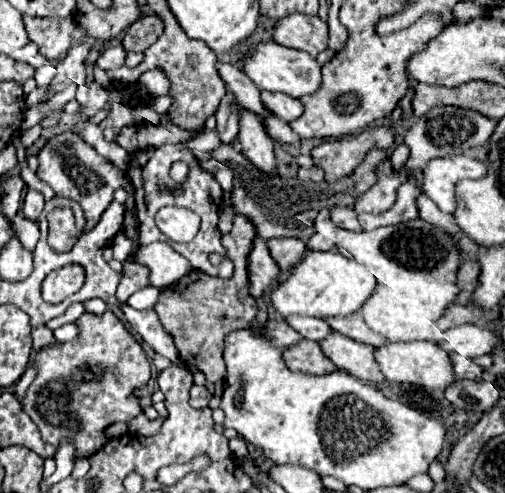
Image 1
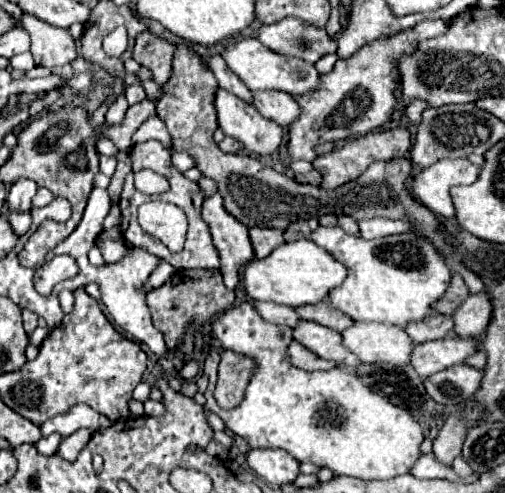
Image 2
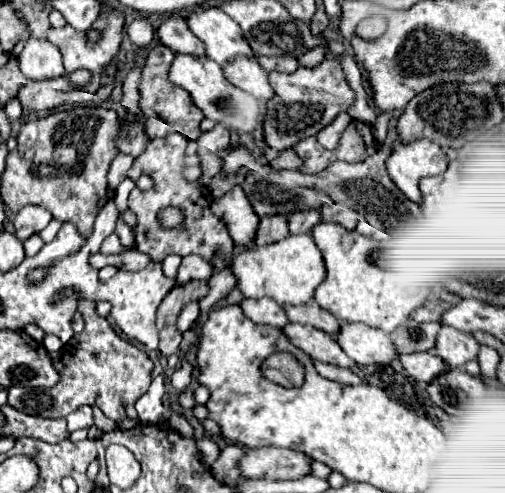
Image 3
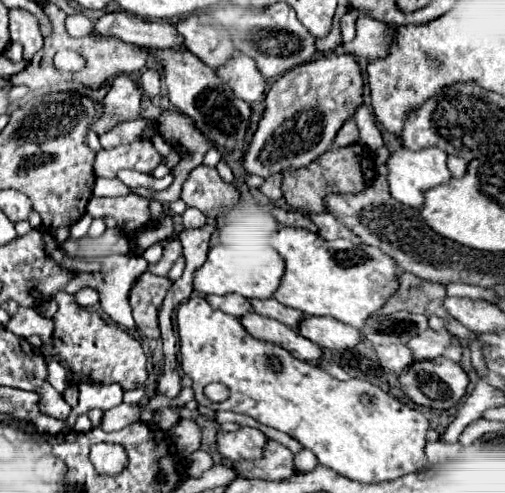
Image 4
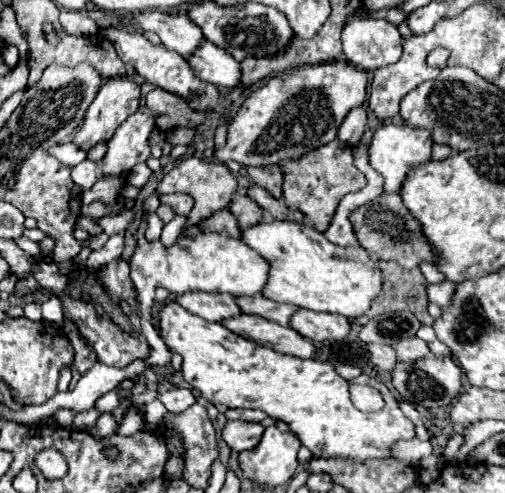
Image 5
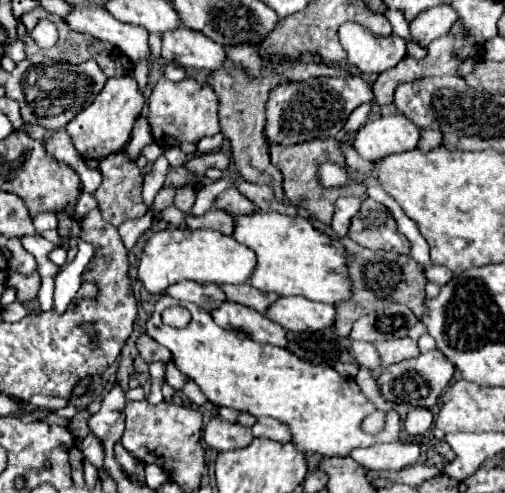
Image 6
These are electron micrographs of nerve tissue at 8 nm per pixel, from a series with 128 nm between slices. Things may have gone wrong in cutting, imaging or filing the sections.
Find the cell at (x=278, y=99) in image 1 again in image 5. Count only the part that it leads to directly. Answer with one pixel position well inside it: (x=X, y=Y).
(x=213, y=66)

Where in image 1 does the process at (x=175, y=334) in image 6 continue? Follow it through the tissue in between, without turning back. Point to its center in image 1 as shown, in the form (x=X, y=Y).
(x=334, y=424)

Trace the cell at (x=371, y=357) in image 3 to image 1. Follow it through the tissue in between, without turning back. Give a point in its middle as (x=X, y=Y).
(x=421, y=362)

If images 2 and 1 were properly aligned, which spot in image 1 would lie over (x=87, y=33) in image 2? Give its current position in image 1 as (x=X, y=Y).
(x=76, y=25)

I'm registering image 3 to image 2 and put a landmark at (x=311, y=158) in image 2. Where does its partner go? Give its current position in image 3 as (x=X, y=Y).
(x=303, y=143)

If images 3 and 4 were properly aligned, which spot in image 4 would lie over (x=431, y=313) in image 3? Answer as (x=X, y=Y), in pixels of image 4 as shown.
(x=422, y=304)

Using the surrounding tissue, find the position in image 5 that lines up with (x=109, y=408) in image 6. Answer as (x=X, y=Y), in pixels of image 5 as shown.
(x=114, y=406)

